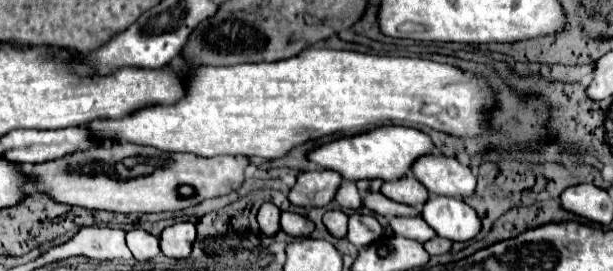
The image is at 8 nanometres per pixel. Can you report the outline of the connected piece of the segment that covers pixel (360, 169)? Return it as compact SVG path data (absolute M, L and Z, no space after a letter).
M391 126L391 128L377 128L367 134L351 136L351 138L341 138L329 144L323 144L315 148L309 154L309 160L319 164L321 168L335 170L341 174L343 180L357 182L357 180L401 180L411 172L411 166L417 158L433 154L435 144L431 138L419 130L413 128L403 128L403 126Z

